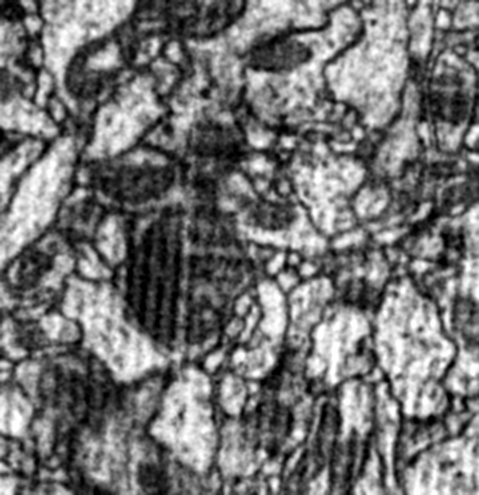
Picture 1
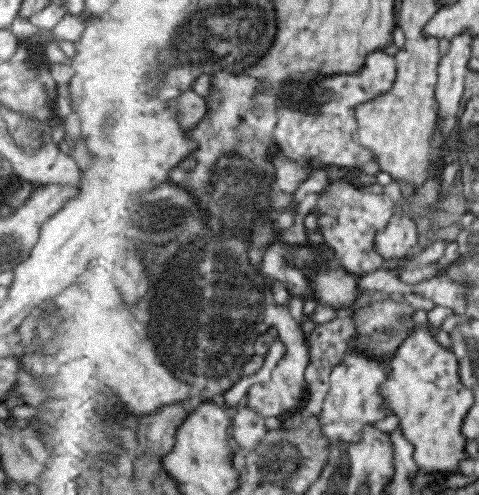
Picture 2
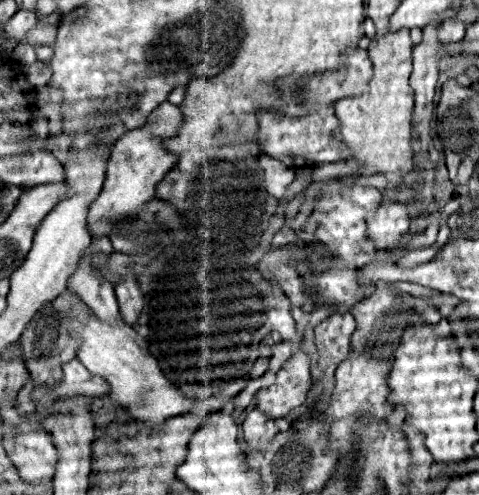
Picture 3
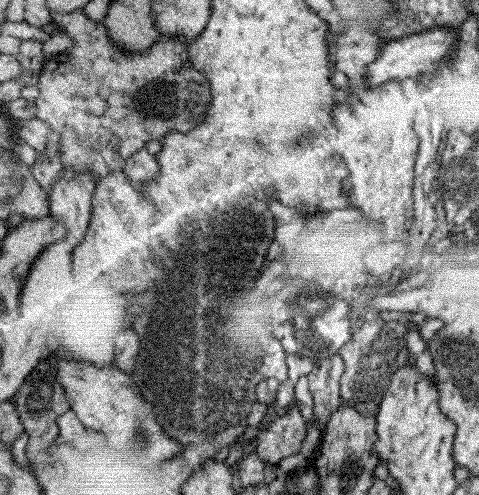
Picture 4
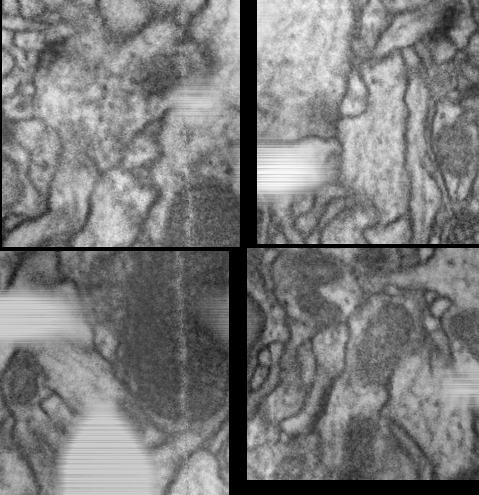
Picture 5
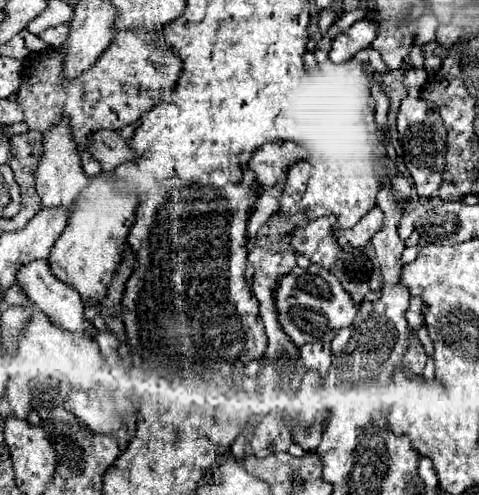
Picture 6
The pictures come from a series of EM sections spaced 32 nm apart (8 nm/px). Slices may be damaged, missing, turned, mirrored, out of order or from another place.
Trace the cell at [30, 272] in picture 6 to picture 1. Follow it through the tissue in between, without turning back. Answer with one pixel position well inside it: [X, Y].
[90, 267]

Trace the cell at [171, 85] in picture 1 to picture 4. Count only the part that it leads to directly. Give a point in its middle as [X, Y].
[142, 168]

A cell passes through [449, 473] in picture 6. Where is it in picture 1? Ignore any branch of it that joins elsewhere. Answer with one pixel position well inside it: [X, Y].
[411, 350]

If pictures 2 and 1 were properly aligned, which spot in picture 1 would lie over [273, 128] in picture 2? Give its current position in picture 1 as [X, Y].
[244, 90]

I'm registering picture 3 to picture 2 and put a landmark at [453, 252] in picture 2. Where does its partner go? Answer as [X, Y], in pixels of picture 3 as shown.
[445, 236]

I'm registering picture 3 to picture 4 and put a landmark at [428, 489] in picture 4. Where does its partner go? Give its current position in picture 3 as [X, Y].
[449, 441]

